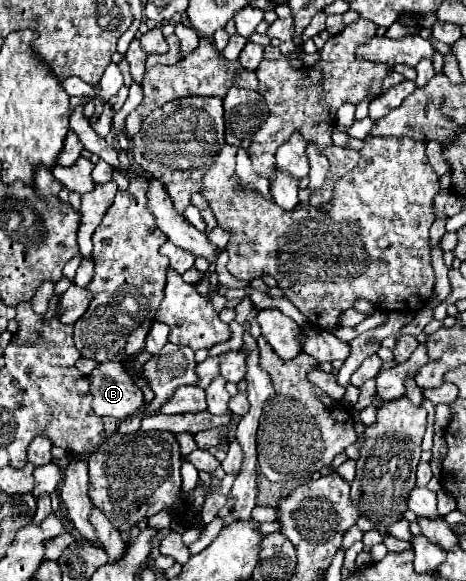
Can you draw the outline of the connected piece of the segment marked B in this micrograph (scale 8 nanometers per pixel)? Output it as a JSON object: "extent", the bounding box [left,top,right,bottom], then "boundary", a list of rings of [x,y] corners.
{"extent":[89,363,145,419],"boundary":[[[101,363],[89,375],[93,411],[97,415],[111,415],[117,419],[127,419],[137,415],[145,407],[143,391],[135,387],[133,379],[127,375],[121,363]]]}

